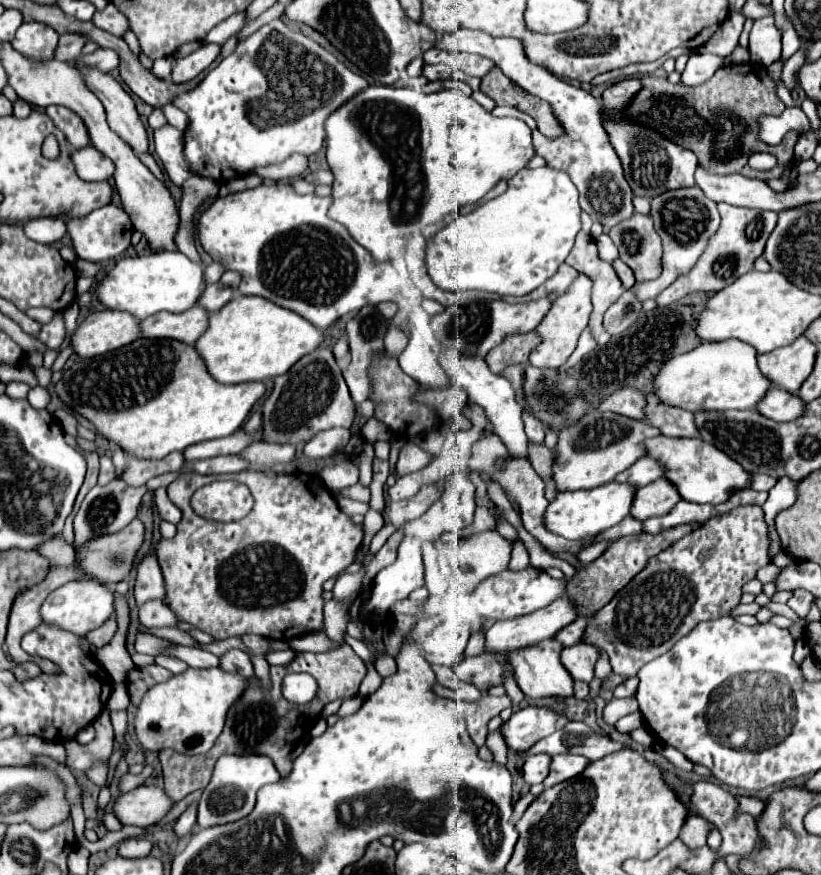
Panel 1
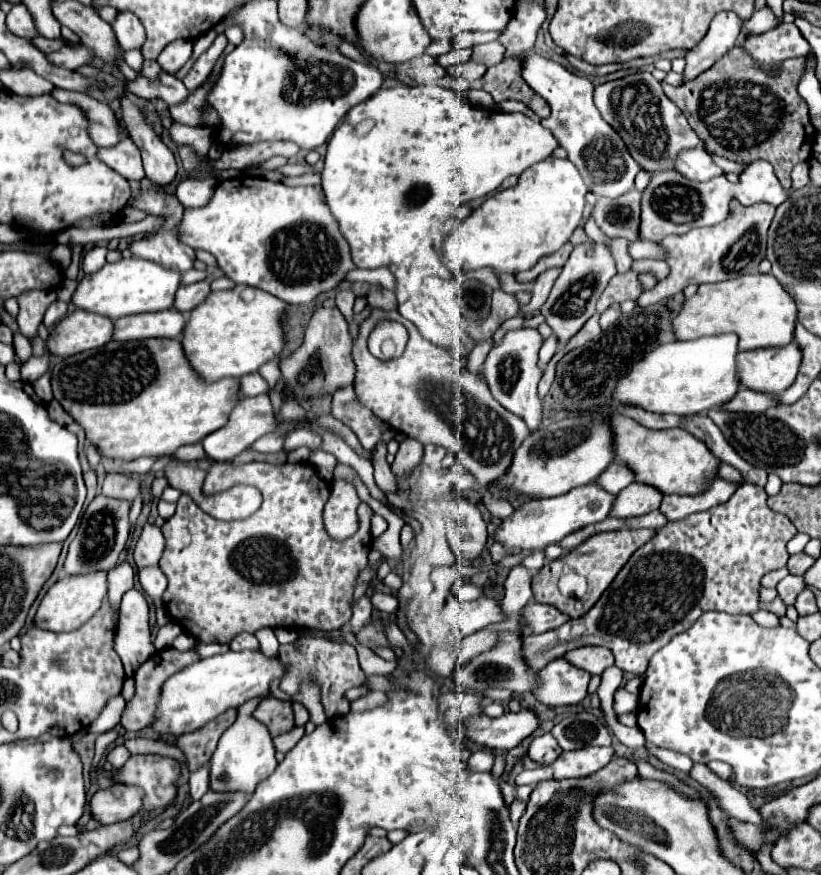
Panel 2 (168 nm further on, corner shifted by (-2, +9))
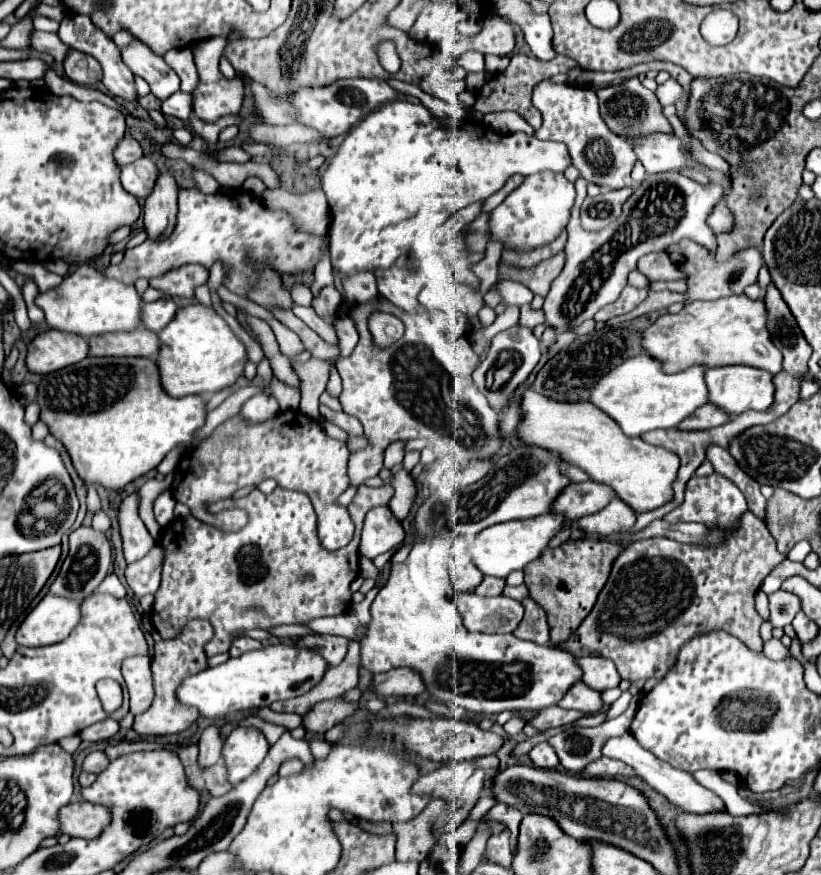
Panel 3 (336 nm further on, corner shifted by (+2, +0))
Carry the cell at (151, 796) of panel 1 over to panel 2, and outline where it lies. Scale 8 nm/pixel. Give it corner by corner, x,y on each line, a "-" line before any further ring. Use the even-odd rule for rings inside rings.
111,785
107,789
99,789
89,803
91,817
99,821
99,825
111,825
123,819
133,817
139,811
143,793
129,785

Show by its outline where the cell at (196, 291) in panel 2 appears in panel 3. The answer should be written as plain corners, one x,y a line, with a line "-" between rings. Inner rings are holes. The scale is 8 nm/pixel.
161,298
157,302
145,304
143,306
143,326
153,330
153,332
161,332
177,314
179,304
175,304
173,298

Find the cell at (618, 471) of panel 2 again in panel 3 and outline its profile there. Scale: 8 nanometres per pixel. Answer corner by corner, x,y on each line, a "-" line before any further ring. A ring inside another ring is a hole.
581,482
567,486
559,498
555,500
555,506
551,508
557,514
567,514
567,518
581,518
587,514
595,514
607,506
615,498
615,492
609,486
601,486
601,482

